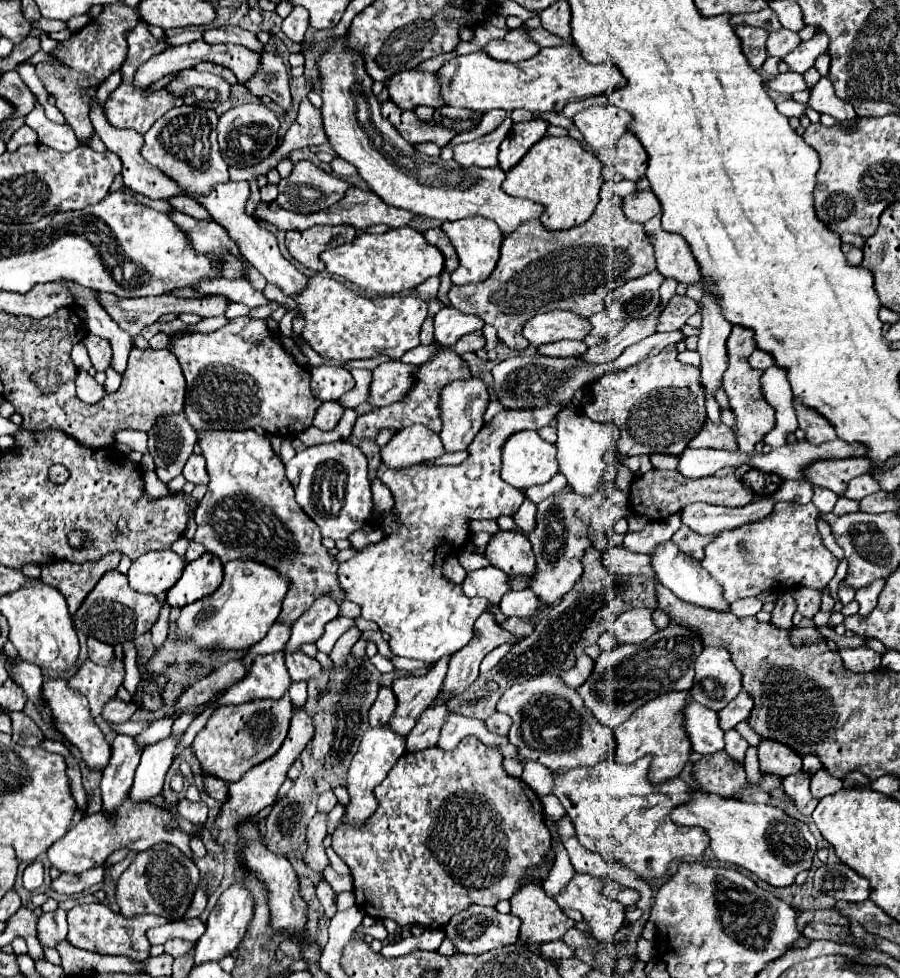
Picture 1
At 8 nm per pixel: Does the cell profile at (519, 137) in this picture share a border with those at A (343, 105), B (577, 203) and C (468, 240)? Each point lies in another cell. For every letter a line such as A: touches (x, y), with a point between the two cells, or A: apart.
A: touches (502, 169)
B: touches (526, 153)
C: apart

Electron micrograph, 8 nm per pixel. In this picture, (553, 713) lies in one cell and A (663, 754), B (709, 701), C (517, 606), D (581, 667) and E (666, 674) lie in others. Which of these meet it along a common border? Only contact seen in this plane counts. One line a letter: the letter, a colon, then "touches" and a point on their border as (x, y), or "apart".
A: touches (613, 745)
B: apart
C: apart
D: touches (566, 683)
E: touches (591, 711)

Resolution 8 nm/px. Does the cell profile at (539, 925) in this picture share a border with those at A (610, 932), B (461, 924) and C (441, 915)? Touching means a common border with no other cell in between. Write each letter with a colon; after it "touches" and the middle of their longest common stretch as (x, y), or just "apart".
A: touches (556, 903)
B: touches (520, 924)
C: touches (517, 890)

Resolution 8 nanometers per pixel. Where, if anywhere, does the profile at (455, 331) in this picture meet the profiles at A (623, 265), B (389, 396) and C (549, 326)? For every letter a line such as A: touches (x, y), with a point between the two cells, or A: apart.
A: touches (468, 313)
B: apart
C: apart

